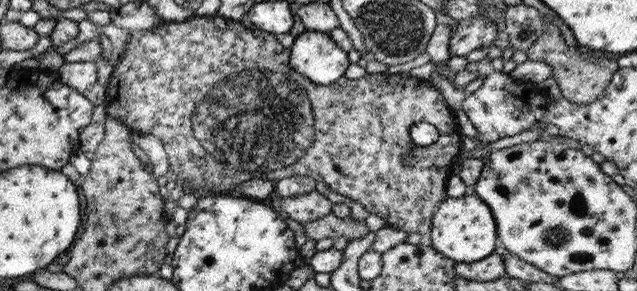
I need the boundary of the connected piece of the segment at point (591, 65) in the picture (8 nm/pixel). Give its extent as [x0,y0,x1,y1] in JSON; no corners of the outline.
[525,22,618,105]

